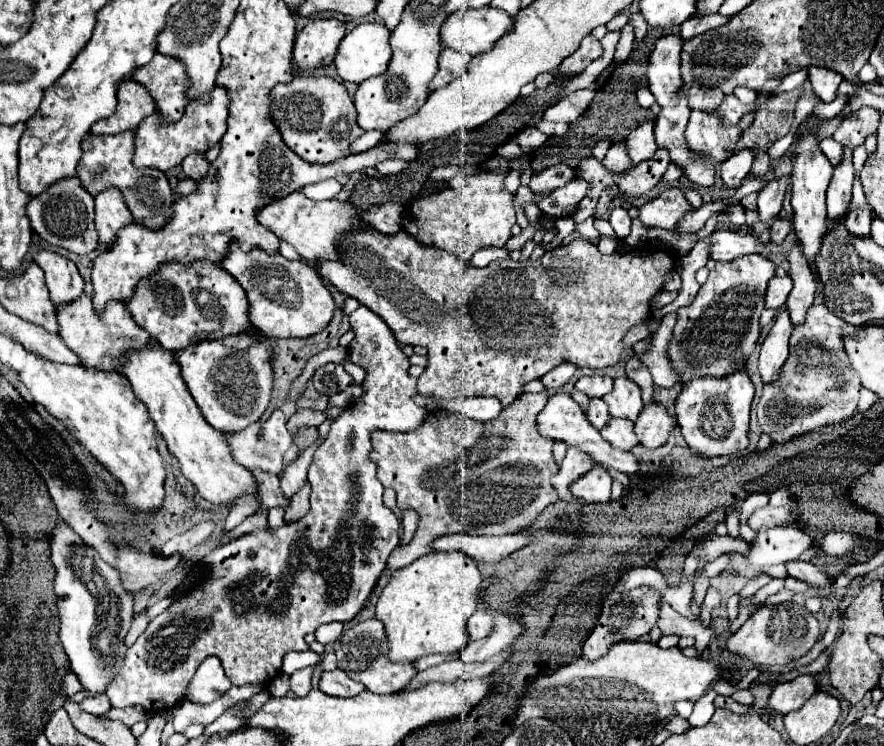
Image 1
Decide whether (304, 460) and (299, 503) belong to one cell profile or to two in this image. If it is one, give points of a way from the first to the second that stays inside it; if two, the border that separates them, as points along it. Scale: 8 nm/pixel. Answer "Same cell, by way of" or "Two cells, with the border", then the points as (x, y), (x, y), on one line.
Two cells, with the border (289, 501), (291, 500), (291, 497), (293, 497), (293, 495), (301, 487), (303, 487), (303, 485), (305, 485), (306, 482), (308, 482)

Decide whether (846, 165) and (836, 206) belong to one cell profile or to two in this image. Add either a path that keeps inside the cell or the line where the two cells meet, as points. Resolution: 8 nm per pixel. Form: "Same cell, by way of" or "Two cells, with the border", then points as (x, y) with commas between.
Same cell, by way of (839, 186)

